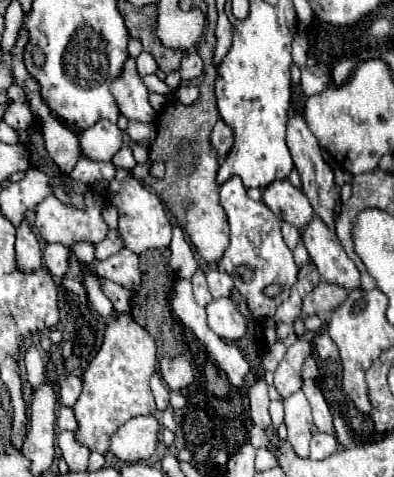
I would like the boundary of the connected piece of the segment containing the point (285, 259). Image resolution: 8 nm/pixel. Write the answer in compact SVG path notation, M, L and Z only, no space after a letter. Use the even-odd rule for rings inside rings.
M231 177L221 185L221 207L229 217L231 243L219 261L219 269L229 273L229 277L235 281L235 287L247 299L253 317L267 319L275 315L279 303L289 297L289 289L295 285L299 273L299 267L293 261L293 253L281 237L281 217L275 217L275 213L267 209L265 203L253 201L245 193L239 177ZM271 283L279 283L283 287L283 291L273 299L263 293L263 289Z

